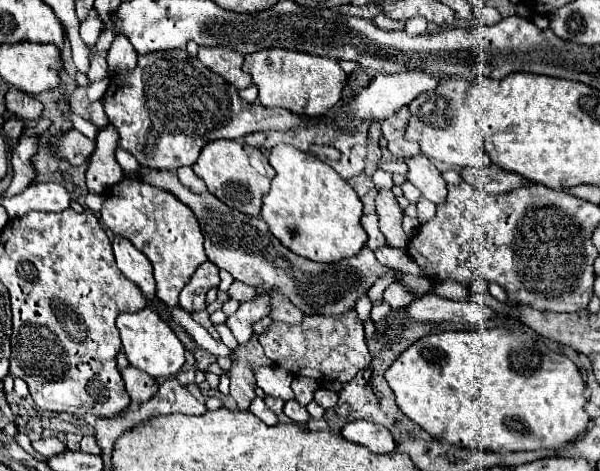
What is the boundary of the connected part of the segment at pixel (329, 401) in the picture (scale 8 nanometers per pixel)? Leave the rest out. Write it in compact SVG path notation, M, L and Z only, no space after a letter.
M317 389L317 391L315 391L315 401L317 401L325 411L333 409L333 407L337 405L337 399L339 399L339 395L333 393L333 391L329 391L329 389Z

